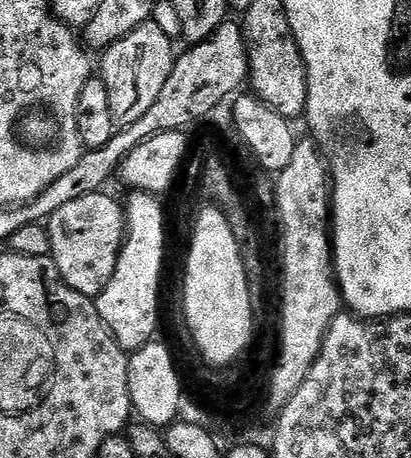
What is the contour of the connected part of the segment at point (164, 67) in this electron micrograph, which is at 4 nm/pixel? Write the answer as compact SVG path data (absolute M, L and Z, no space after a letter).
M150 18L146 24L140 24L131 34L119 38L119 42L104 49L105 56L99 60L99 76L107 86L107 95L111 102L111 118L118 129L131 126L138 118L143 118L163 91L167 78L171 78L175 51L174 41Z

